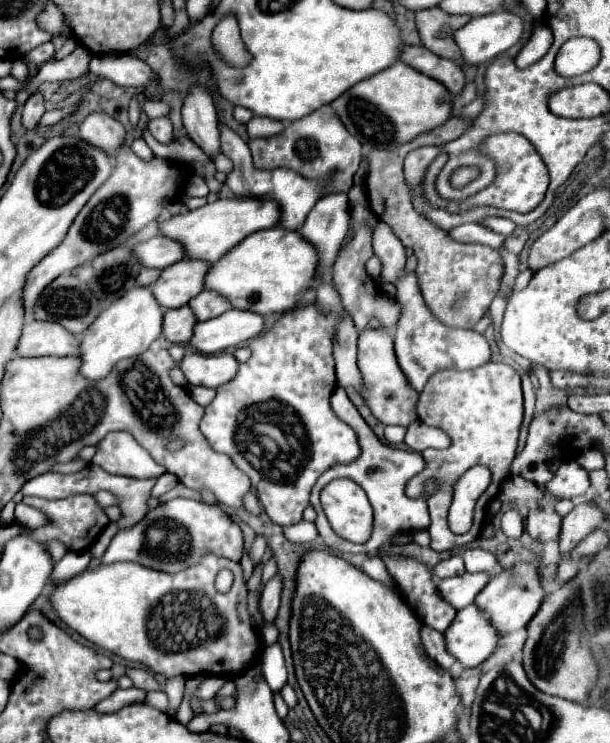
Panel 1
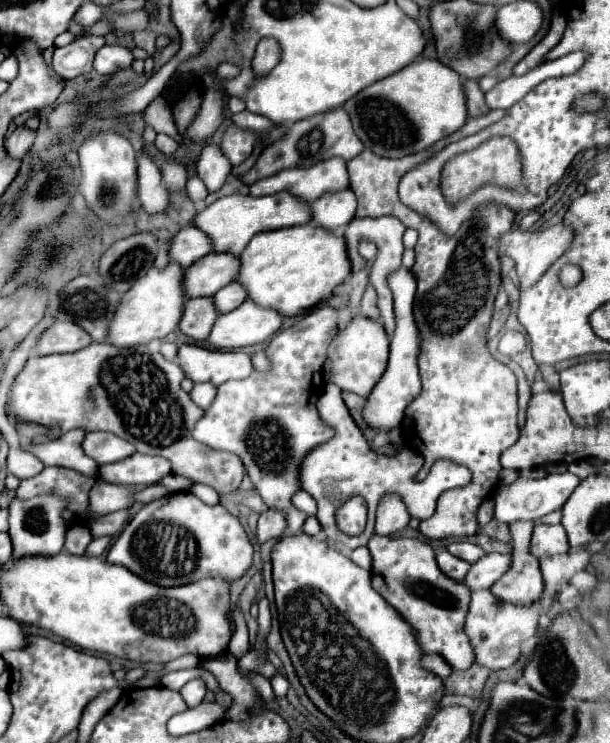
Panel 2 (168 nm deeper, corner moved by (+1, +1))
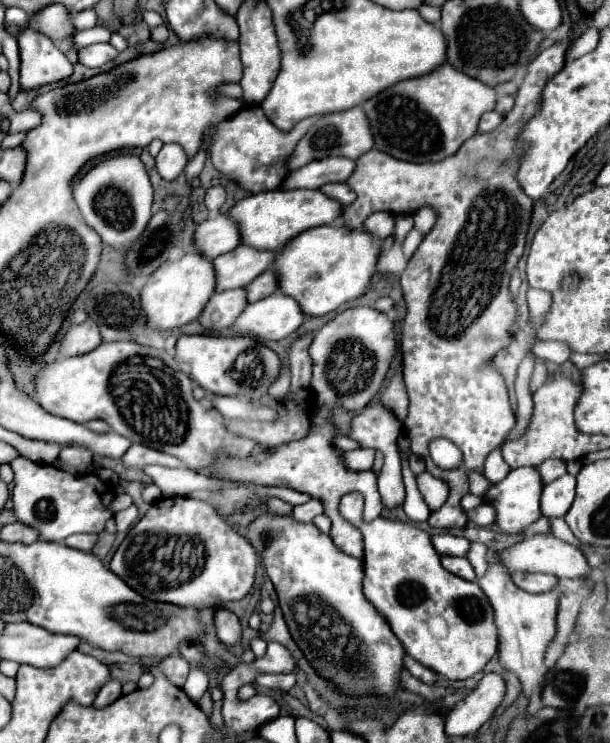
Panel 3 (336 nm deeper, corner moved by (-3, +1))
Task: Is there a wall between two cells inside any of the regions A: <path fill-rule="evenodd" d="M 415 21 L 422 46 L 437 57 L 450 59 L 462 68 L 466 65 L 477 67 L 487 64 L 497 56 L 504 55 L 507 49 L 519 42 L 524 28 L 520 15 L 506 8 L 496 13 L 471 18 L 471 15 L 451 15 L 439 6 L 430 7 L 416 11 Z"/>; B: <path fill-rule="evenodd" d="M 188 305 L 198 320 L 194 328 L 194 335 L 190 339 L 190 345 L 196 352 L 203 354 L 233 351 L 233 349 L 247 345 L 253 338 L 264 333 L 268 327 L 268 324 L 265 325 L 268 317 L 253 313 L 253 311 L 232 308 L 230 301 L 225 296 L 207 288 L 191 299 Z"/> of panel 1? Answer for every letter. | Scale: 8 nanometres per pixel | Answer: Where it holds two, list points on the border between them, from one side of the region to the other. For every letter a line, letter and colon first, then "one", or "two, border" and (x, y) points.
A: two, border (470, 17), (467, 22), (453, 33), (457, 49), (466, 64)
B: two, border (232, 308), (212, 318), (198, 322)

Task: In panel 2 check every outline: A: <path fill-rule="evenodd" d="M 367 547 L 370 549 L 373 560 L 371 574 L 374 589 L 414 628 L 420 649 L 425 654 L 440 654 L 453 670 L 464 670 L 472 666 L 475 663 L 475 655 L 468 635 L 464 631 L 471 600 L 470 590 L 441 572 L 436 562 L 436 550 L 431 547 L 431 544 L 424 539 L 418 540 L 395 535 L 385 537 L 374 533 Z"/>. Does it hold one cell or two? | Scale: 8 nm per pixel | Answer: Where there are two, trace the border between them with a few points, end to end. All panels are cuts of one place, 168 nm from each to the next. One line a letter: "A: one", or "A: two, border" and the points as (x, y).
A: one

